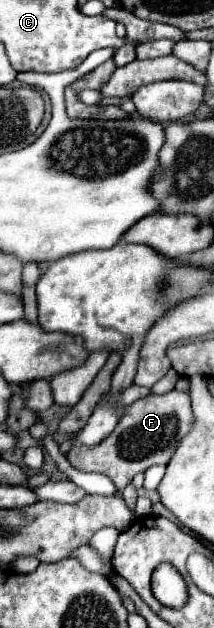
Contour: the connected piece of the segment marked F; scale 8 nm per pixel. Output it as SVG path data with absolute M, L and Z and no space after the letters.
M172 390L162 396L150 394L148 398L124 406L118 426L100 444L74 444L66 458L72 464L72 468L80 472L106 474L112 478L118 490L124 490L136 474L148 470L154 464L166 466L174 454L174 448L178 446L178 440L182 440L190 432L190 426L194 426L194 414L190 396L186 392Z

